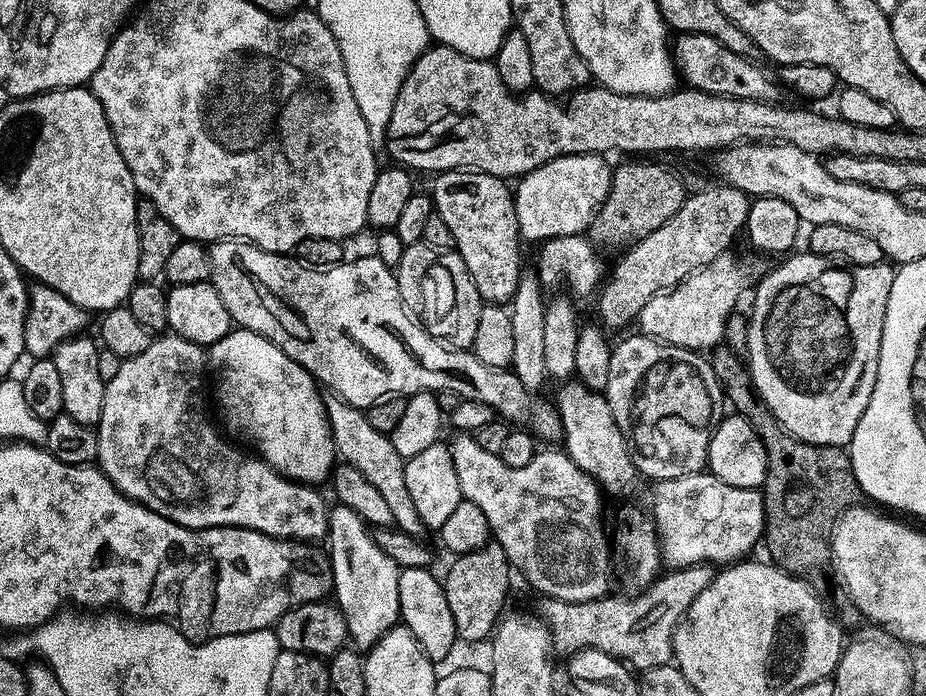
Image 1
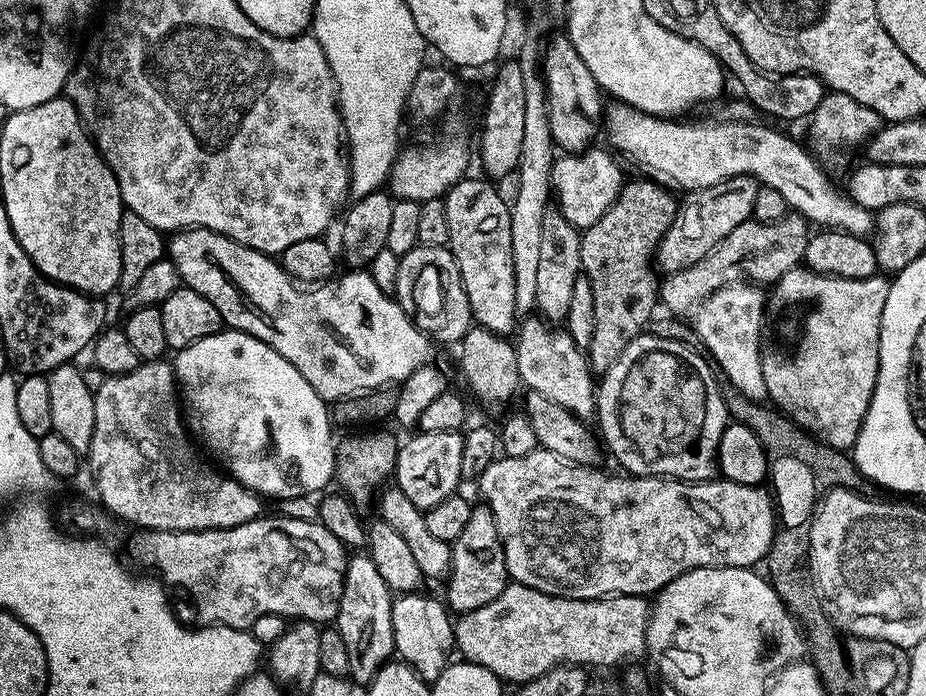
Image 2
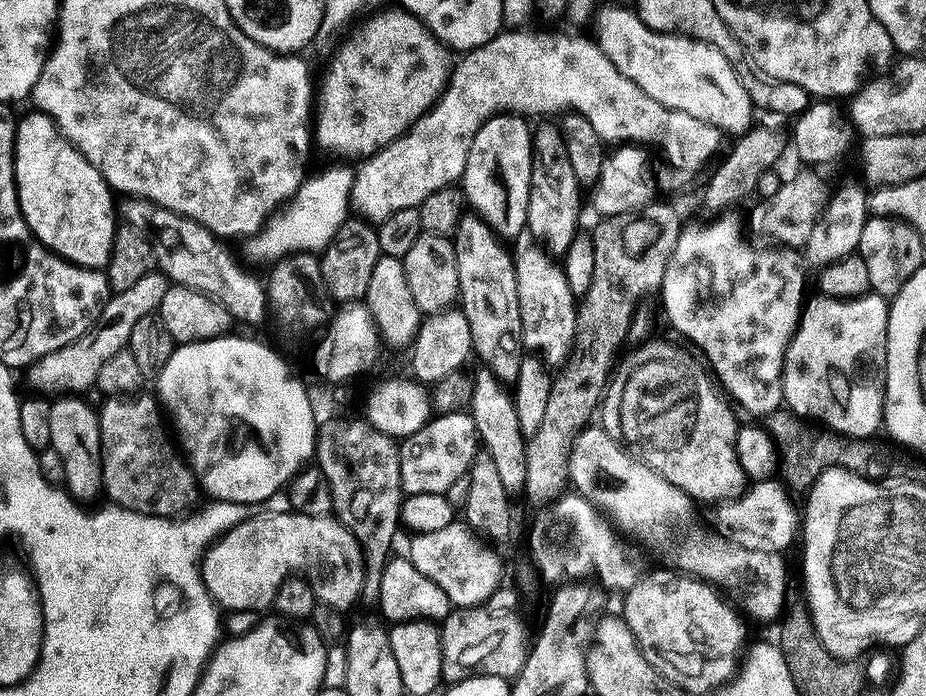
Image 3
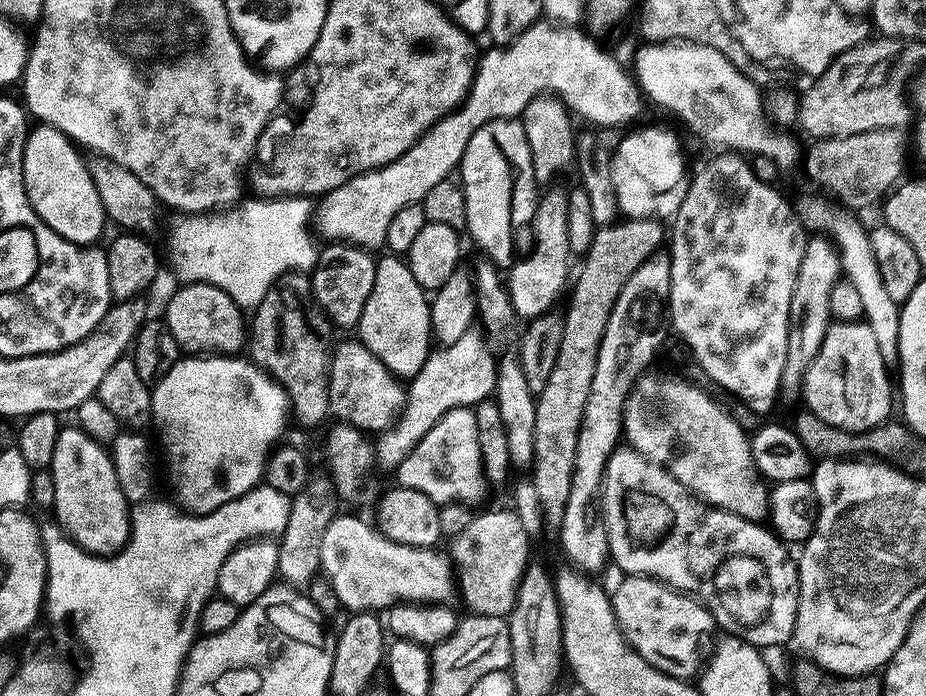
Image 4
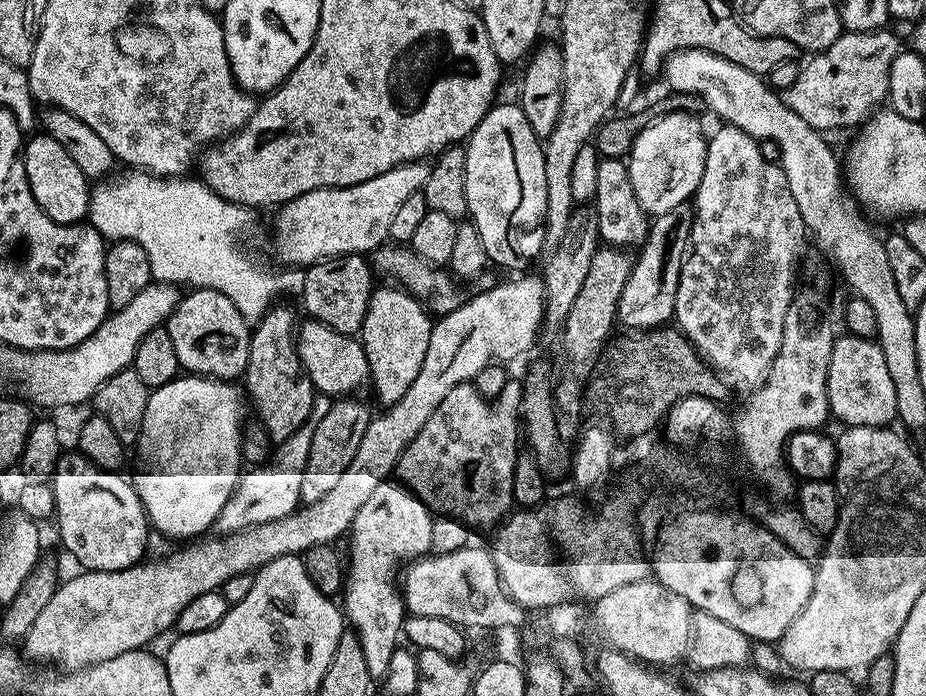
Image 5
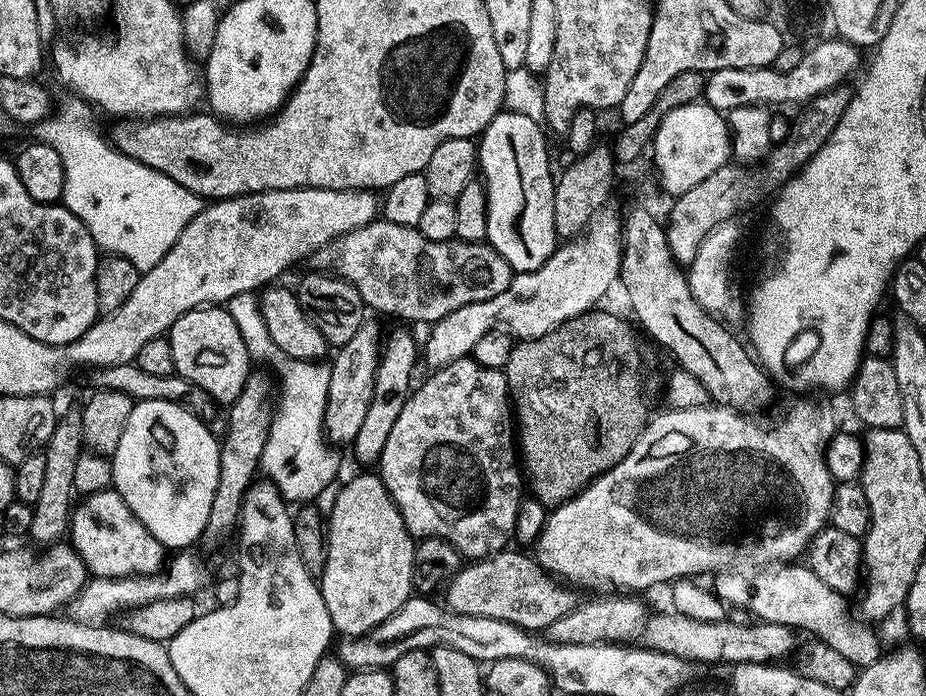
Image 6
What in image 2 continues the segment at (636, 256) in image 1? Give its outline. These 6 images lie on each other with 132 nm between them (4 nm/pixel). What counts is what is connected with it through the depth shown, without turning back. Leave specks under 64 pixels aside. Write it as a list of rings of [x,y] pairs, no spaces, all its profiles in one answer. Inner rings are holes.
[[[735,176],[714,186],[688,192],[679,205],[676,220],[656,247],[655,267],[661,273],[671,274],[702,262],[702,258],[706,258],[706,254],[710,254],[710,250],[730,234],[730,230],[744,228],[753,219],[754,198],[758,198],[760,187],[760,181],[752,176]]]

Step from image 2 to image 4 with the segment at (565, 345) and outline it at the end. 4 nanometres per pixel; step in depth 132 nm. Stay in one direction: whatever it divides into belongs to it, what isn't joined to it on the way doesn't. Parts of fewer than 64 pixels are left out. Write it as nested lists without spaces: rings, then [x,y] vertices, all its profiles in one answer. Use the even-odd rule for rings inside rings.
[[[541,199],[536,205],[536,215],[533,216],[530,225],[532,236],[536,239],[532,244],[532,253],[525,260],[517,259],[507,269],[506,287],[508,297],[512,300],[512,309],[516,311],[517,317],[525,321],[535,320],[538,316],[551,313],[556,299],[560,295],[563,297],[569,287],[568,260],[570,261],[572,251],[566,238],[567,217],[568,206],[565,199]]]

